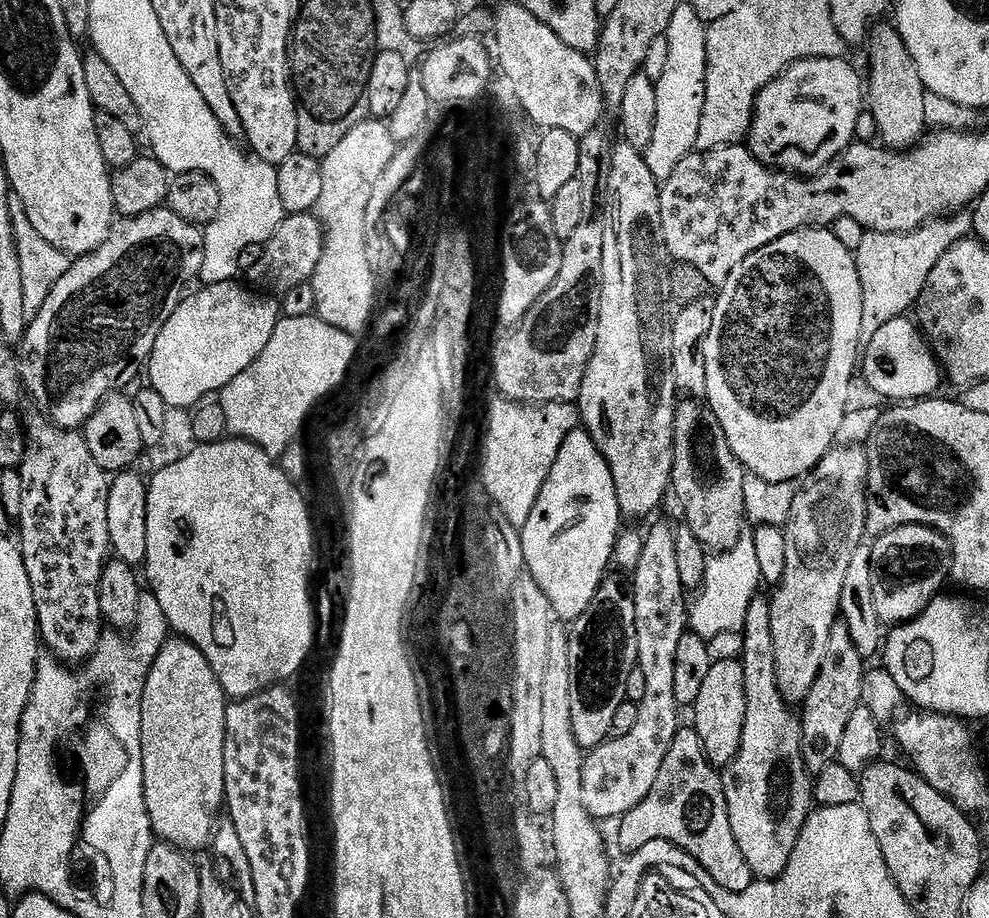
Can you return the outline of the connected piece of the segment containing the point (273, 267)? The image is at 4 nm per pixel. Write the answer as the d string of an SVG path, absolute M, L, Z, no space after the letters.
M292 214L284 218L272 239L263 245L264 253L253 262L247 283L256 290L277 288L280 292L296 288L299 284L307 285L324 257L324 243L318 238L321 230L319 219L312 214Z

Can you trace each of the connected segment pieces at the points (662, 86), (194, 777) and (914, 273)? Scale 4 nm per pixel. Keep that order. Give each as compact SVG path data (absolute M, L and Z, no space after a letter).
M682 2L674 10L674 18L670 18L670 26L666 33L668 40L668 53L664 56L664 69L660 72L660 77L655 77L654 85L657 96L657 110L653 114L653 132L648 144L642 149L642 163L648 168L653 181L663 182L674 174L674 166L682 162L696 147L698 138L698 126L702 122L702 106L704 105L704 95L706 86L704 85L704 75L706 74L706 34L708 29L705 21L692 9L687 2Z
M169 638L155 660L151 661L148 669L152 669L143 677L148 700L141 696L138 700L144 801L148 817L152 819L152 831L161 841L181 850L189 850L207 838L208 827L212 824L212 807L224 799L226 697L207 658L200 660L202 656L196 656L193 649L193 644L186 639Z
M960 210L950 216L930 220L913 232L865 231L861 235L864 237L860 245L854 248L856 270L862 286L861 337L878 334L886 322L901 319L907 313L904 311L907 308L909 311L922 294L922 286L926 284L930 270L934 270L938 258L973 231L972 217L967 211Z

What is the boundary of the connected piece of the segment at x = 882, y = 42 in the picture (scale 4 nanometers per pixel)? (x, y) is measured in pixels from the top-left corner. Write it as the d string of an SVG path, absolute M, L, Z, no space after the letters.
M877 23L866 41L866 108L867 111L868 108L872 111L872 120L876 123L877 134L880 135L879 143L888 150L908 150L925 135L924 119L928 116L924 109L926 89L920 80L916 63L912 61L902 42L900 31L891 23L884 23Z

